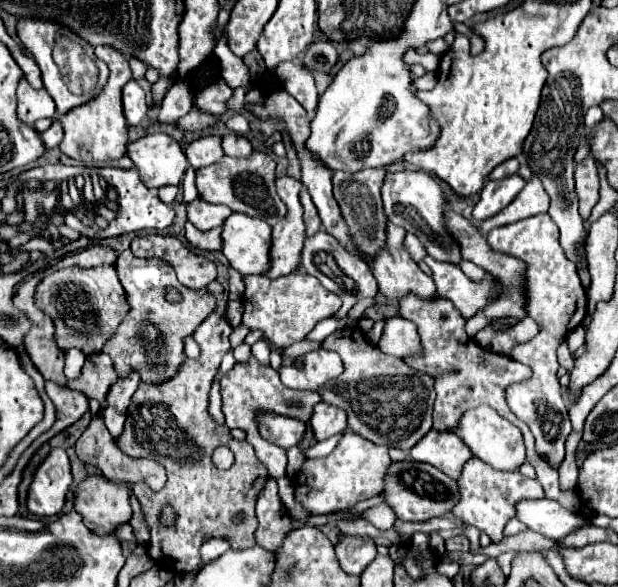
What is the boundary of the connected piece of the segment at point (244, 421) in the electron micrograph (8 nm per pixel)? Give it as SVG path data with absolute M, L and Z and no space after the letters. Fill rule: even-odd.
M253 355L243 363L235 363L235 367L221 379L221 395L223 395L225 425L241 427L243 431L247 431L247 441L253 445L257 457L269 469L269 477L273 477L273 479L285 477L285 467L287 467L285 449L281 449L261 437L259 427L257 427L257 413L275 413L275 415L283 415L283 417L291 417L291 419L309 423L309 419L313 415L313 407L321 401L321 397L315 391L297 391L297 389L289 389L289 387L281 385L277 371L273 371L269 365L259 363ZM291 399L299 399L303 405L301 407L285 405Z

